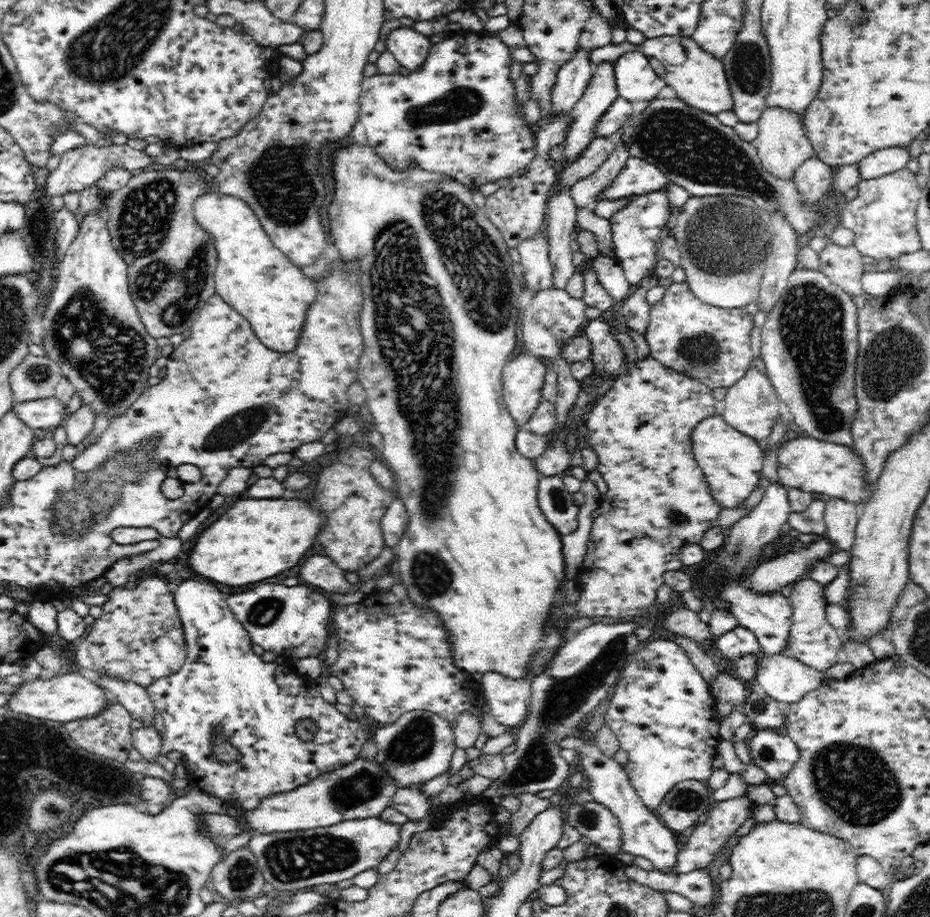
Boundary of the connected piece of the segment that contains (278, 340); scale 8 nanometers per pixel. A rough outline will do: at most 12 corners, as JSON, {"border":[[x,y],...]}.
{"border":[[244,199],[194,218],[215,241],[216,293],[266,351],[294,350],[314,281]]}

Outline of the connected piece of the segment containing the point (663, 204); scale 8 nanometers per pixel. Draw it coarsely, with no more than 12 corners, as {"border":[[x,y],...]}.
{"border":[[631,195],[609,218],[614,259],[631,285],[654,273],[670,204]]}

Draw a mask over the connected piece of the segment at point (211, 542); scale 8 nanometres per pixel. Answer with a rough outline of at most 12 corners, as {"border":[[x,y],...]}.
{"border":[[240,499],[187,562],[228,586],[294,568],[322,528],[306,500]]}

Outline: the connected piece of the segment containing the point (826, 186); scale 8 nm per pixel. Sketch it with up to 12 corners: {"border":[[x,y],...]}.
{"border":[[814,156],[793,182],[808,205],[818,205],[835,176]]}

